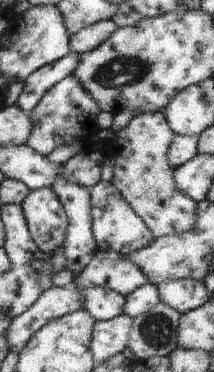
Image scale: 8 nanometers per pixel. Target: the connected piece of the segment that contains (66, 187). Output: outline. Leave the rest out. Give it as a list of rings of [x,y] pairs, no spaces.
[[[60,174],[53,184],[53,189],[59,193],[71,220],[64,244],[68,256],[68,268],[76,274],[76,278],[80,278],[100,250],[94,232],[93,188],[70,182],[68,176]]]

